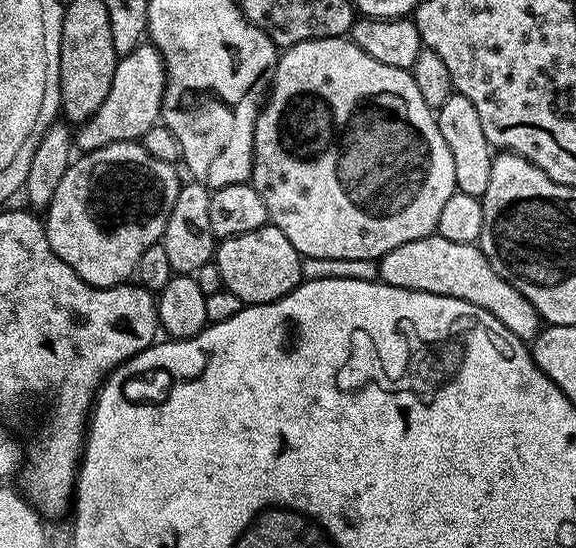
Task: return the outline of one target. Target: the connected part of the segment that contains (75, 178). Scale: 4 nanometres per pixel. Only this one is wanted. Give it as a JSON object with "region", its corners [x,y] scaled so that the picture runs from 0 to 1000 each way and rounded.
{"region":[[[245,257],[188,263],[181,270],[153,274],[141,285],[130,286],[123,294],[118,314],[111,314],[111,328],[104,328],[104,338],[97,343],[97,358],[90,358],[85,376],[76,385],[76,411],[90,460],[97,460],[97,467],[104,467],[104,474],[111,474],[111,482],[118,482],[118,489],[125,489],[125,496],[139,502],[155,522],[208,522],[220,511],[231,509],[243,482],[243,467],[250,467],[250,460],[257,453],[280,443],[281,425],[292,409],[292,394],[299,394],[299,372],[306,372],[313,338],[313,327],[302,308],[304,305],[297,297],[271,292],[271,285],[264,285],[264,277],[250,272]]]}

